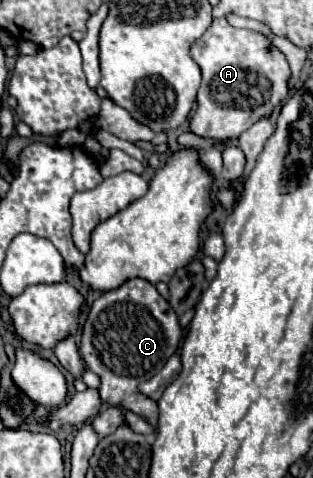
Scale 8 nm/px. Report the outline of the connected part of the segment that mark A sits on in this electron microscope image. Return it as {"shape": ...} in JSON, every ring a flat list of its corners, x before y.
{"shape":[[224,18,214,20,212,26,194,42,194,50,190,50,190,54,202,70,202,84,200,84,198,98,196,98,198,106,190,120,190,130,196,136,202,136,214,142,222,142,222,140,236,142,244,130,256,124,256,120,262,120,264,116,268,116,274,110,274,106,278,106,290,94,288,80,292,72,290,72,288,60,274,44,272,48,268,48,268,44,272,44,268,36,254,32,254,30,234,28]]}

